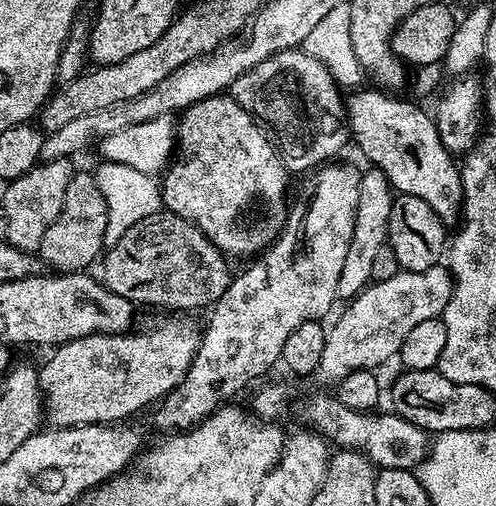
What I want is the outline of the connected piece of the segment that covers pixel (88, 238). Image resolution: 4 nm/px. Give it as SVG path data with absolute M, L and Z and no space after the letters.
M75 171L72 182L68 182L68 191L64 194L64 207L56 214L56 222L48 226L44 238L40 241L37 257L47 269L55 273L86 272L89 264L99 259L107 247L106 227L108 226L106 204L94 185L94 177L88 171Z

